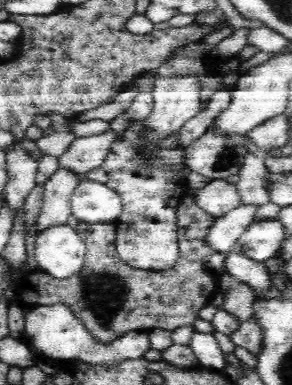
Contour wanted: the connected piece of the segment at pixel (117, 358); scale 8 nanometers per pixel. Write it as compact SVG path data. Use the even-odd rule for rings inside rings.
M63 304L52 307L38 307L34 311L25 313L25 331L32 338L37 352L34 357L47 359L59 364L68 361L84 361L91 363L118 363L128 358L140 359L144 352L150 350L150 341L146 331L130 330L117 342L111 345L101 345L88 334L84 326L81 326L80 319L68 310Z

